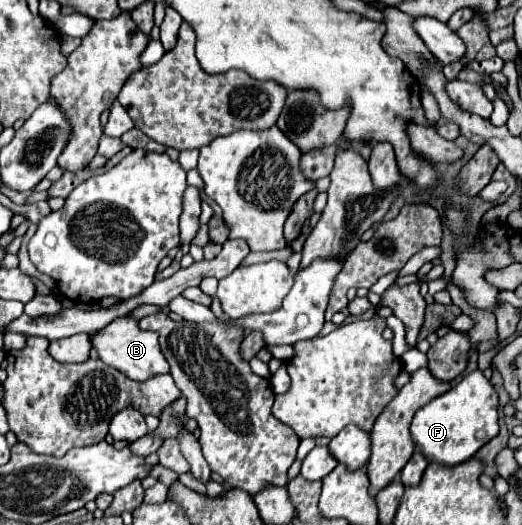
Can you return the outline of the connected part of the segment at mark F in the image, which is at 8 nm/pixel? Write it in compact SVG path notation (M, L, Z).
M480 370L470 372L446 394L420 408L410 426L416 448L440 466L456 466L470 460L488 440L498 434L498 394Z

